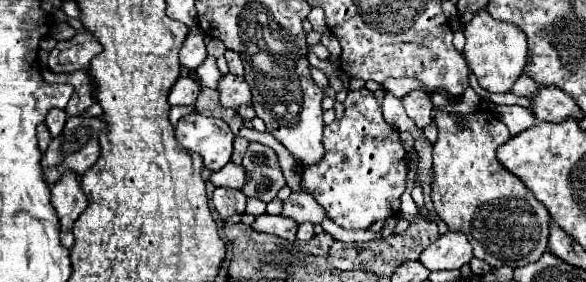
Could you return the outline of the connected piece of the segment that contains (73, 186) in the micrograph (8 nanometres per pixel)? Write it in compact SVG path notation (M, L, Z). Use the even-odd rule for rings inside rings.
M66 170L66 174L62 174L62 178L58 178L58 182L52 186L52 204L58 212L60 218L60 240L66 248L72 248L74 238L72 238L72 226L76 222L76 218L84 212L84 208L88 206L88 198L80 188L80 176Z

